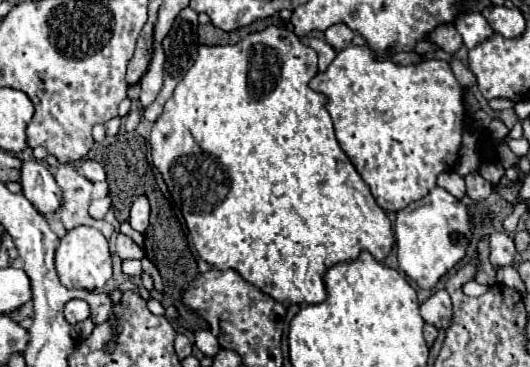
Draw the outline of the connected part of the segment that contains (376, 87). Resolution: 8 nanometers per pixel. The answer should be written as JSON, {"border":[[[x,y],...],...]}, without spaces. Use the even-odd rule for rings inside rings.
{"border":[[[350,44],[336,54],[324,72],[318,72],[310,80],[310,88],[328,98],[326,108],[334,120],[336,138],[384,210],[398,212],[410,202],[424,198],[436,186],[438,174],[456,168],[462,132],[466,128],[466,110],[462,100],[464,90],[454,78],[448,62],[424,60],[400,66],[390,60],[376,60],[366,46]]]}

